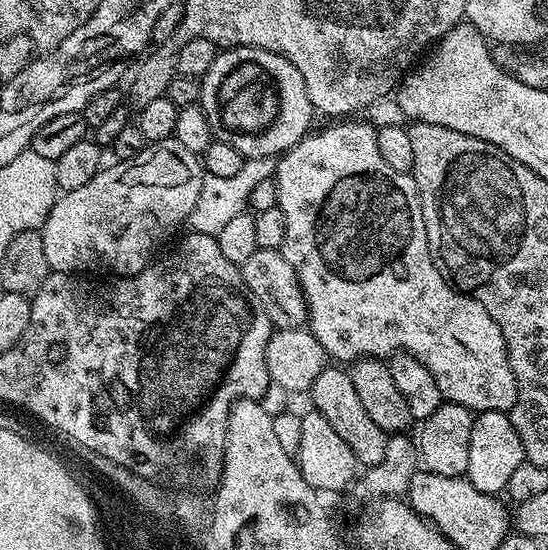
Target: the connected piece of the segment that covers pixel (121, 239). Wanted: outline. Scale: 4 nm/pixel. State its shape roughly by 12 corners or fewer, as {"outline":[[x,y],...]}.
{"outline":[[176,139],[61,193],[52,272],[134,277],[199,203]]}

